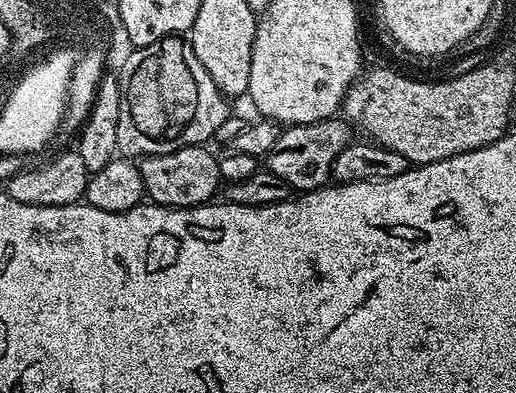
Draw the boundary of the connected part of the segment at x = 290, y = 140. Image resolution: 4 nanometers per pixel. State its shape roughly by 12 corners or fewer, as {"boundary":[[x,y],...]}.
{"boundary":[[342,116],[287,126],[265,169],[291,191],[331,181],[352,141]]}

